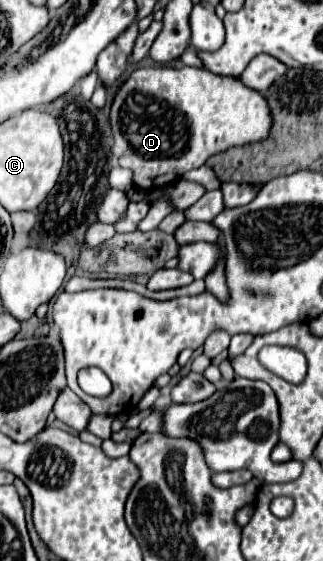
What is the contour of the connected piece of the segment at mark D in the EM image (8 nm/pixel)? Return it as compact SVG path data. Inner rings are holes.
M144 67L136 69L114 97L110 109L110 125L114 131L112 153L118 157L120 167L134 171L136 187L150 191L174 183L190 169L202 167L214 153L264 141L272 123L266 97L242 85L240 77L218 77L208 69L196 67Z

